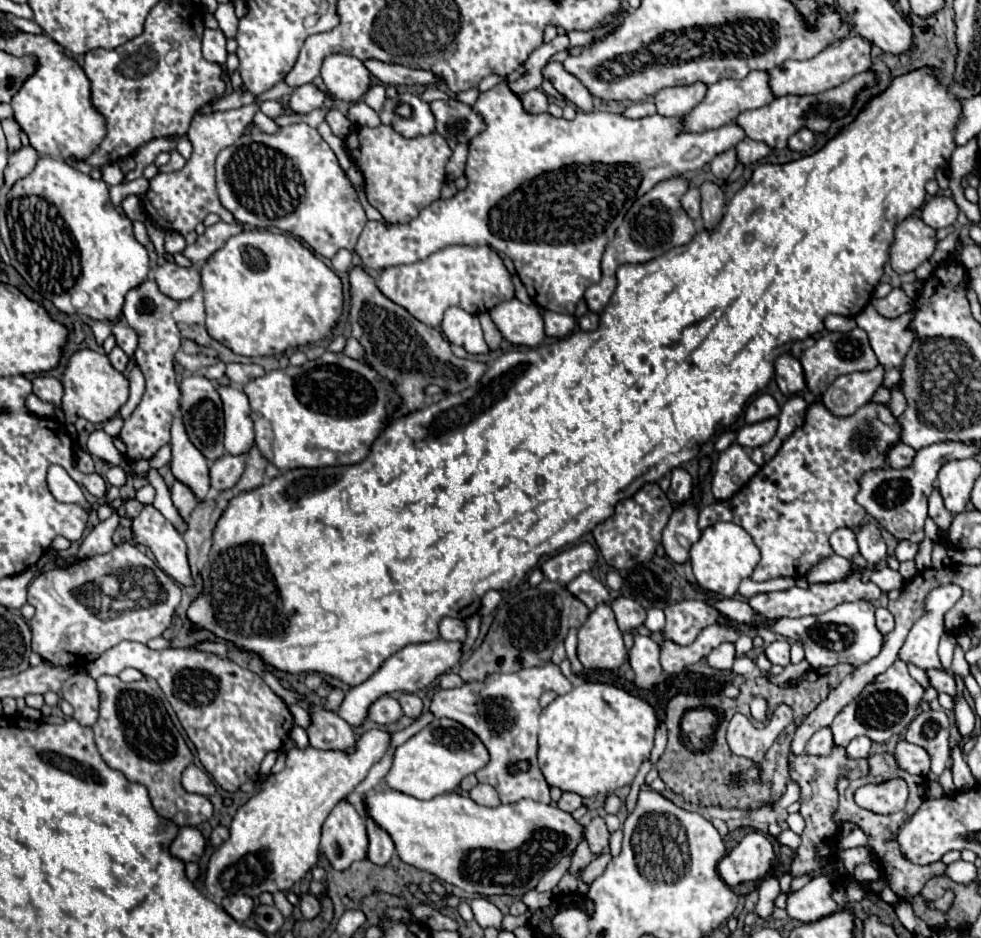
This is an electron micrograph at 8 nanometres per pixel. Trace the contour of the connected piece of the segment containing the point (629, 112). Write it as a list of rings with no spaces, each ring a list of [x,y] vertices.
[[[652,100],[648,102],[638,102],[638,104],[630,104],[626,110],[624,110],[624,116],[628,118],[644,118],[644,116],[650,116],[656,112],[656,106]]]

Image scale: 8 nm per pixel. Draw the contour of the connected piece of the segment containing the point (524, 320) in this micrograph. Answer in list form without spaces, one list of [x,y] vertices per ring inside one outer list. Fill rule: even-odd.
[[[518,298],[490,310],[498,330],[512,344],[538,346],[544,340],[544,322],[536,304],[522,304]]]

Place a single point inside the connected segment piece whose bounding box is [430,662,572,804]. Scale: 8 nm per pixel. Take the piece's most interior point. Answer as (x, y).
(502, 711)

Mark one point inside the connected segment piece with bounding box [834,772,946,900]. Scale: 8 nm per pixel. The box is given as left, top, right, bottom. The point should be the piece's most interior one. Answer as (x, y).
(906, 879)

